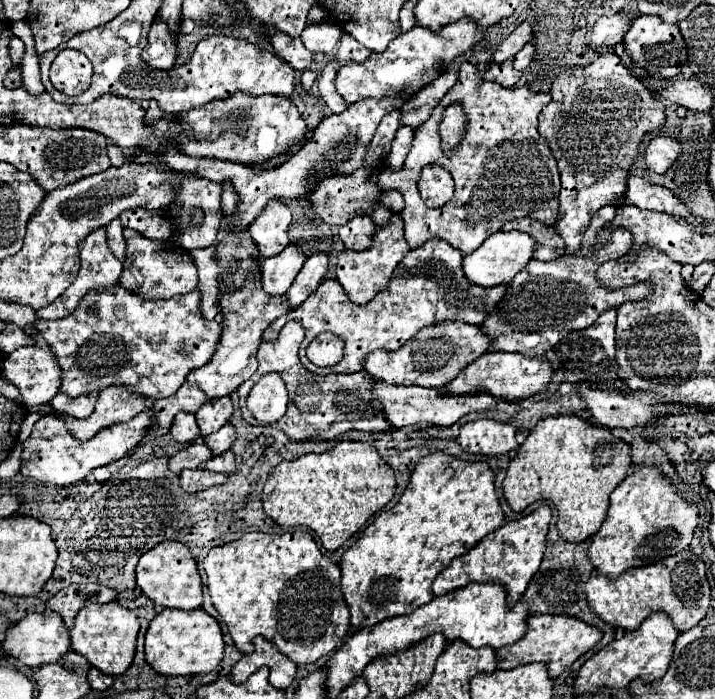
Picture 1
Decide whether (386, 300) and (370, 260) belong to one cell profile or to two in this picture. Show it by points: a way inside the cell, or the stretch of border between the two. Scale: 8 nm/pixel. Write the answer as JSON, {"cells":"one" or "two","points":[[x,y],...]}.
{"cells":"two","points":[[358,303],[368,303],[377,293],[387,289],[391,282],[393,271],[396,270],[397,265],[401,262]]}

